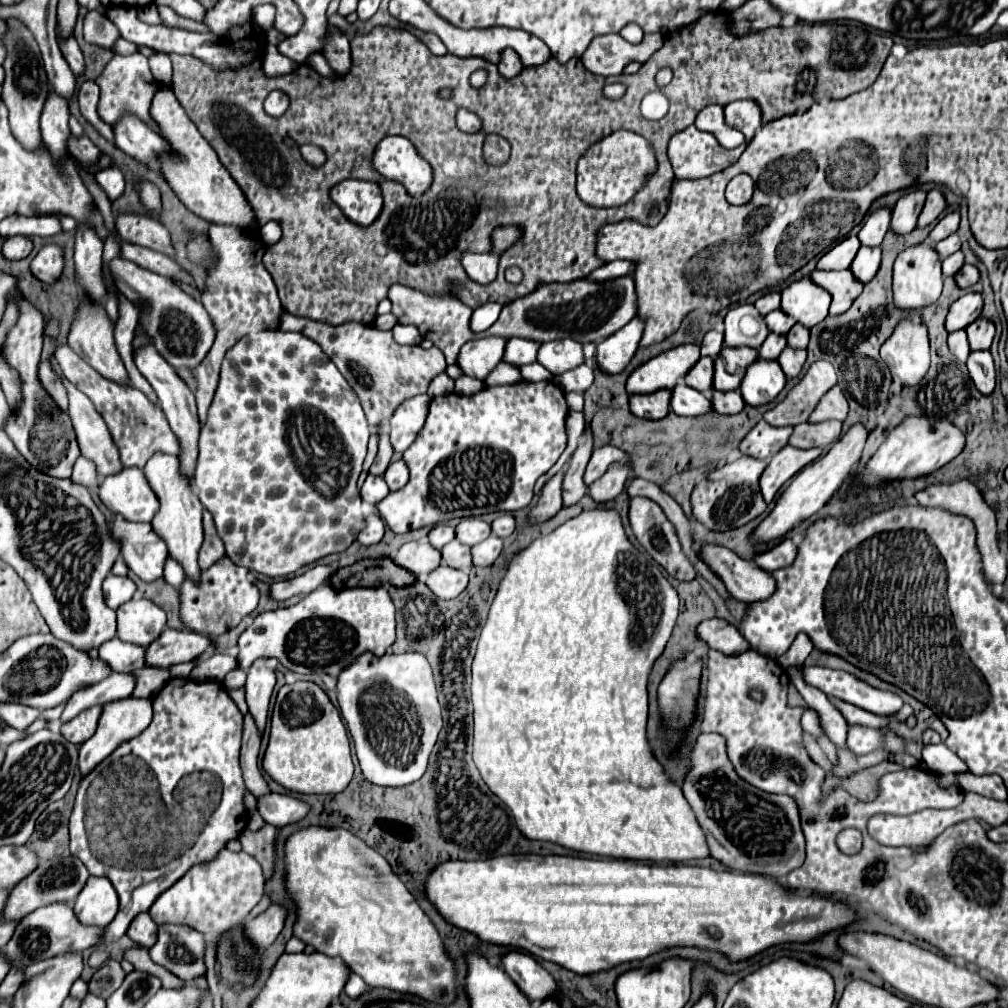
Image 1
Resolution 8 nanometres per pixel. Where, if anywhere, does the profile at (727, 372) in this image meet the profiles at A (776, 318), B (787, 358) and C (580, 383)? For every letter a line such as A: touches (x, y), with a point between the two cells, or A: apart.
A: apart
B: apart
C: apart

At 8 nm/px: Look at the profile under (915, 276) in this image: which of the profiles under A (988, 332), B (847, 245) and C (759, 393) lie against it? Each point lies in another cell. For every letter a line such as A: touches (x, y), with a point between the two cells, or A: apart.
A: apart
B: apart
C: apart

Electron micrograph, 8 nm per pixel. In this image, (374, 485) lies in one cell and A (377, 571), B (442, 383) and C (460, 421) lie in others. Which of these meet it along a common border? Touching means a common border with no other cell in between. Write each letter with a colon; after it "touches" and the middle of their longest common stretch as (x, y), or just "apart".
A: apart
B: apart
C: touches (383, 499)

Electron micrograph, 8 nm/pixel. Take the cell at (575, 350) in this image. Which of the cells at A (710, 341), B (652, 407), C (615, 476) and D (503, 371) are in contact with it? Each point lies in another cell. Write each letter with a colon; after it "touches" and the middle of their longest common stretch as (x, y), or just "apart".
A: apart
B: apart
C: apart
D: apart

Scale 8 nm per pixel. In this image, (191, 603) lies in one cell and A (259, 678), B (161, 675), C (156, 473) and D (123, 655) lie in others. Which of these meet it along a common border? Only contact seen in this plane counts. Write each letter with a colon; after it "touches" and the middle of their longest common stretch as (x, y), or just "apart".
A: apart
B: apart
C: touches (191, 580)
D: apart

